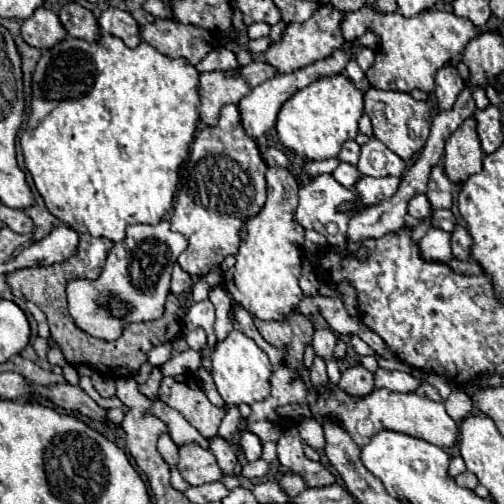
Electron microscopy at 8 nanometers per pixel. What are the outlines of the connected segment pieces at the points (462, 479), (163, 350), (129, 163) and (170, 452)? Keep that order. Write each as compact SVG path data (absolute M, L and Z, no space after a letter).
M463 472L463 474L455 476L455 482L457 482L459 486L463 486L463 488L471 488L471 490L479 486L477 476L475 476L475 474L471 474L471 472Z
M165 342L163 346L157 346L149 352L149 364L163 364L171 358L171 344Z
M103 34L97 42L85 42L73 36L67 36L57 46L43 52L41 60L37 62L37 68L33 72L31 80L31 114L27 120L27 128L23 130L19 142L25 156L25 168L31 172L35 188L45 200L47 210L59 218L63 224L71 226L75 232L89 232L91 236L109 238L113 242L121 242L125 238L125 228L131 224L157 224L167 210L173 208L173 198L177 190L179 180L179 166L189 154L189 144L193 142L197 120L199 120L199 72L187 64L187 60L177 58L171 60L157 52L147 42L141 42L137 48L127 48L121 38L115 38L111 34Z
M161 434L159 436L159 444L157 444L161 456L165 458L165 462L175 468L177 466L177 460L179 460L179 450L177 450L177 444L171 440L169 434Z

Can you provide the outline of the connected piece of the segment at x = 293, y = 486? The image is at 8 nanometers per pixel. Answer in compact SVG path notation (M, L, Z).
M285 474L277 482L279 482L279 486L283 486L283 490L287 490L287 496L291 496L291 498L305 490L305 484L297 474Z

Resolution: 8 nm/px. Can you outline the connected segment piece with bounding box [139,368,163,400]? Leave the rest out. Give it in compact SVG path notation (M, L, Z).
M153 368L153 372L151 372L151 376L149 376L149 380L147 382L143 382L143 384L139 384L139 390L143 390L143 394L147 394L147 398L151 398L151 400L157 400L159 398L159 382L161 382L161 372L159 372L159 368Z

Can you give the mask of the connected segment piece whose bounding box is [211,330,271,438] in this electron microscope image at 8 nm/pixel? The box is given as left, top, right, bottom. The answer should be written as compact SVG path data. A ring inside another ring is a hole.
M233 330L223 342L219 342L215 346L211 360L213 360L211 376L215 380L215 386L221 394L221 398L229 406L225 420L219 426L219 434L223 438L229 438L233 432L237 432L237 420L241 418L239 412L237 412L237 406L239 404L253 404L253 402L259 402L259 400L267 398L269 378L271 378L271 362L267 358L267 354L251 338L247 338L239 330Z

